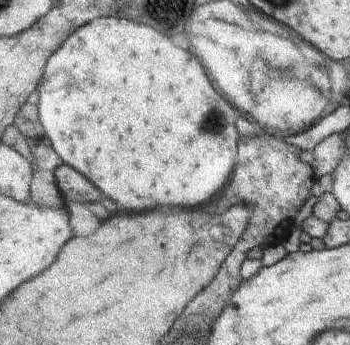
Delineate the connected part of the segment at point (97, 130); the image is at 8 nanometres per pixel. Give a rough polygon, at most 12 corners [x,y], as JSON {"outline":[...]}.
{"outline":[[97,18],[37,91],[64,163],[129,211],[206,205],[235,107],[193,53]]}

